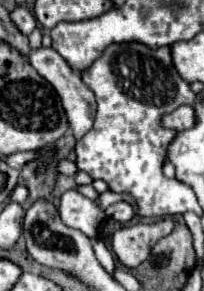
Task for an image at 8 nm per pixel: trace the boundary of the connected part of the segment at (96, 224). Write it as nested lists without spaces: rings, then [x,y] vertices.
[[[68,190],[62,194],[58,212],[66,226],[82,230],[90,238],[100,236],[104,220],[106,220],[104,210],[98,208],[96,202],[92,202],[90,198],[82,196],[76,190]]]

